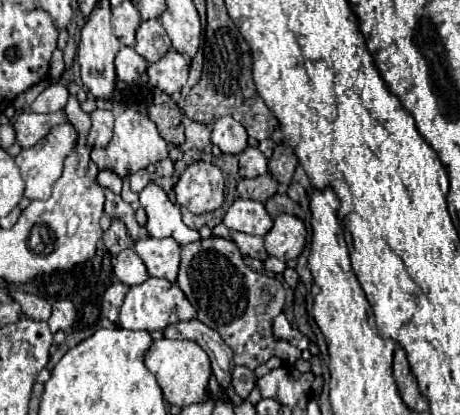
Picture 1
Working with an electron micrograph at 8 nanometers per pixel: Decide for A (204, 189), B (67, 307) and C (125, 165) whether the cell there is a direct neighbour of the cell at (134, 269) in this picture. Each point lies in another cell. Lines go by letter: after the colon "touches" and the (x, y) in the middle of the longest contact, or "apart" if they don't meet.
A: apart
B: apart
C: apart

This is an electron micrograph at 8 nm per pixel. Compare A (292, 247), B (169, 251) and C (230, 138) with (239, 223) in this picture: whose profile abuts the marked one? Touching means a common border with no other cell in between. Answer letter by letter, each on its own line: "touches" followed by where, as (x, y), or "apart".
A: touches (271, 228)
B: apart
C: apart

